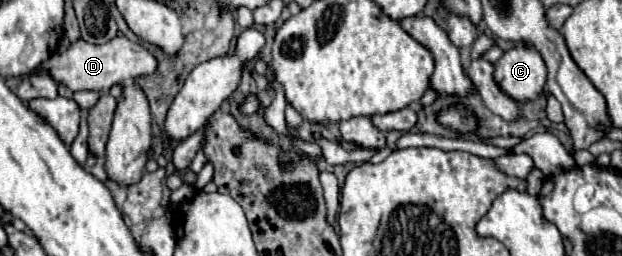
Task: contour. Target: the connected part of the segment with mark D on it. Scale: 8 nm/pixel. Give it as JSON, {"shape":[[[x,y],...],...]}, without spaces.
{"shape":[[[115,36],[113,40],[101,46],[93,46],[83,40],[77,40],[75,44],[69,46],[67,52],[53,54],[39,68],[45,68],[57,82],[69,86],[73,92],[77,90],[107,92],[115,84],[125,84],[139,76],[151,76],[151,72],[155,72],[155,64],[157,58],[147,48],[143,48],[137,42],[131,42],[125,36]]]}

